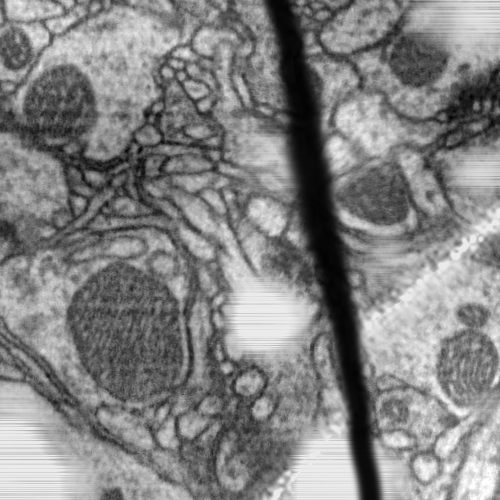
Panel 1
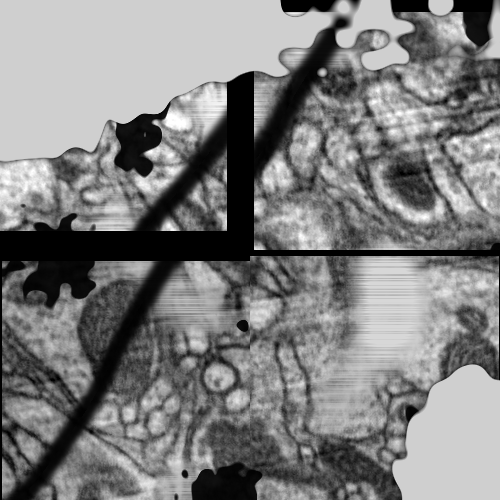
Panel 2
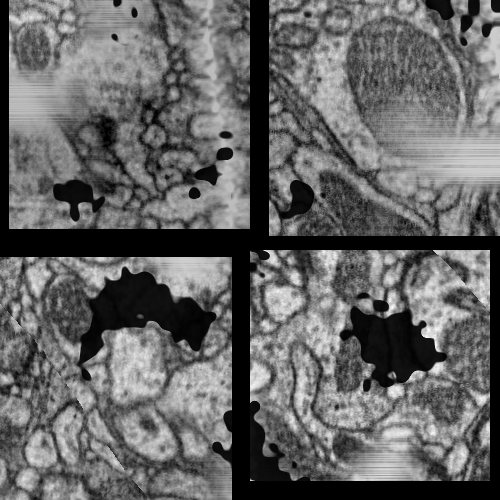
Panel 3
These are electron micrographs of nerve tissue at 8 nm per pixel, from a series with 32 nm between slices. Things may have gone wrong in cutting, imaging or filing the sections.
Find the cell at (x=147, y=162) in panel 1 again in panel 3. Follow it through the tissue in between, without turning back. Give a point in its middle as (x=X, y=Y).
(x=165, y=177)

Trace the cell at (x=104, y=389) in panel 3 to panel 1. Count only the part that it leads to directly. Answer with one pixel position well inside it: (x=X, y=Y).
(x=340, y=156)

